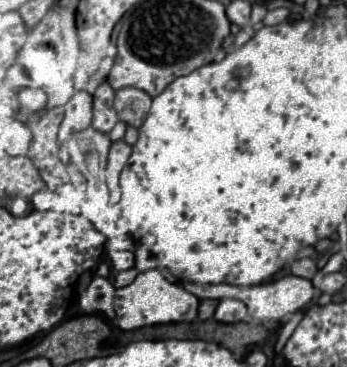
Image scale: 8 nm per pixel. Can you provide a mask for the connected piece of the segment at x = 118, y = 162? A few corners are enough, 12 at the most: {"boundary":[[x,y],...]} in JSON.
{"boundary":[[114,143],[108,157],[110,185],[116,185],[116,177],[128,157],[124,143]]}

